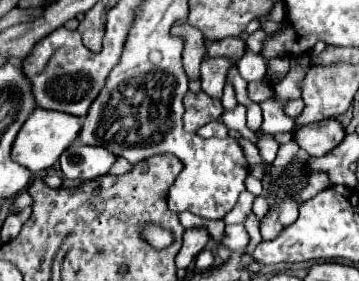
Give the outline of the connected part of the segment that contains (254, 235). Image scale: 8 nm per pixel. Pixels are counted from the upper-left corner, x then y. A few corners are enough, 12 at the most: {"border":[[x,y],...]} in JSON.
{"border":[[252,212],[244,222],[251,237],[246,252],[250,262],[251,253],[262,241],[260,220]]}

